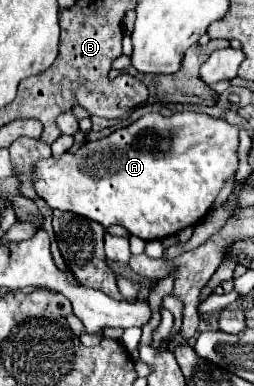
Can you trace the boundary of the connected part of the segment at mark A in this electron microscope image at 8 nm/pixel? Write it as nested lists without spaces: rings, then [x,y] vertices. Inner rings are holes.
[[[198,111],[172,113],[170,117],[164,117],[160,113],[146,113],[132,125],[114,131],[104,139],[84,143],[74,155],[64,153],[58,161],[40,161],[34,169],[34,185],[38,195],[52,209],[72,211],[104,227],[122,225],[130,235],[136,235],[144,241],[166,239],[206,217],[224,183],[234,177],[238,169],[236,151],[238,127],[230,125],[226,119]]]

